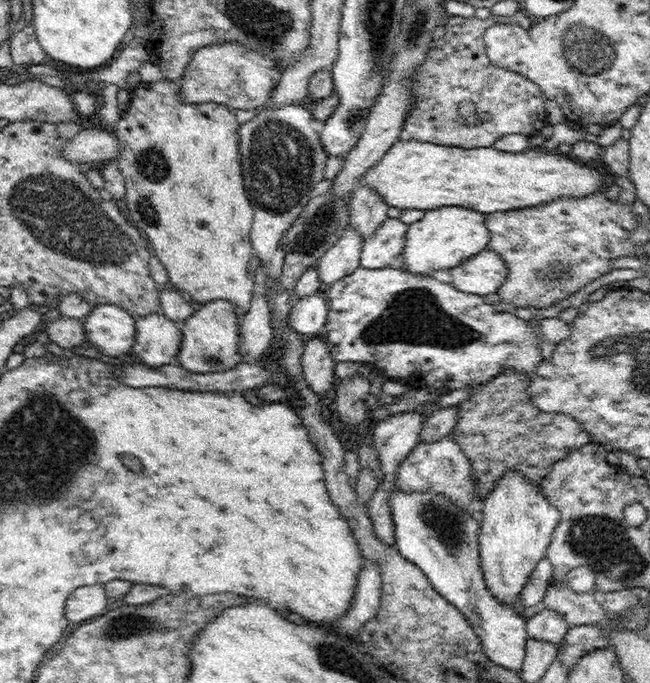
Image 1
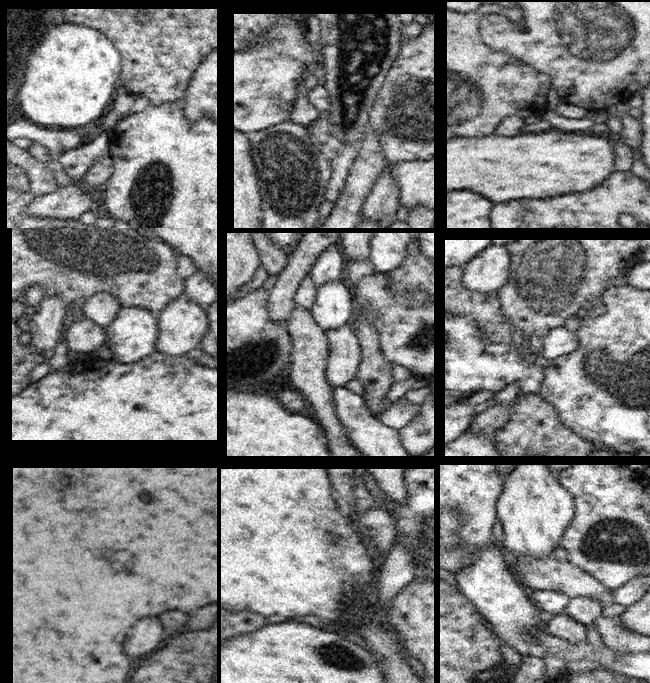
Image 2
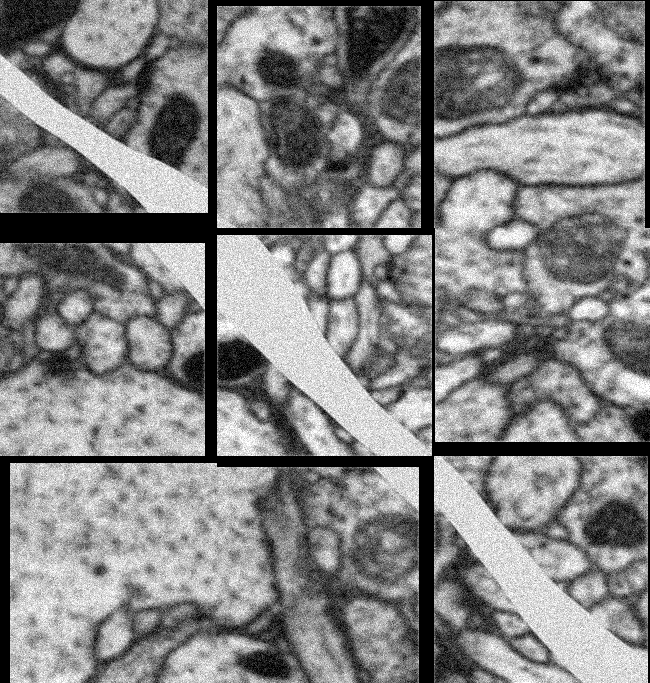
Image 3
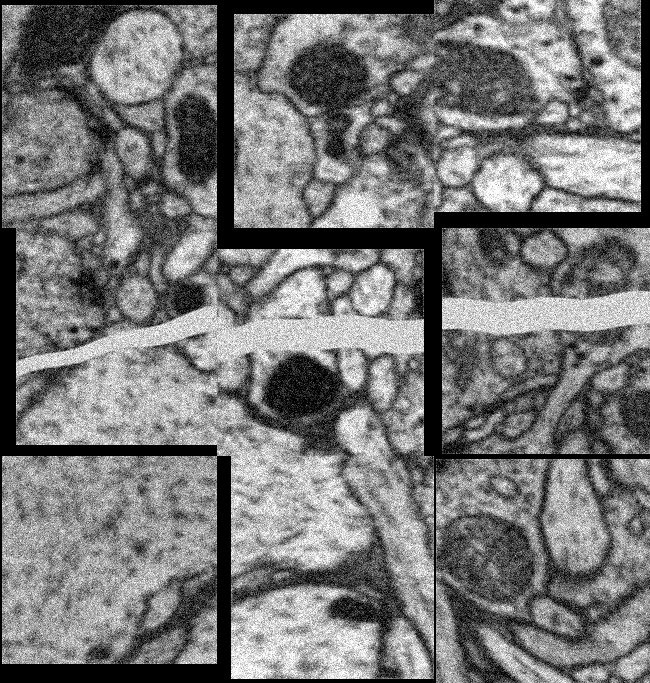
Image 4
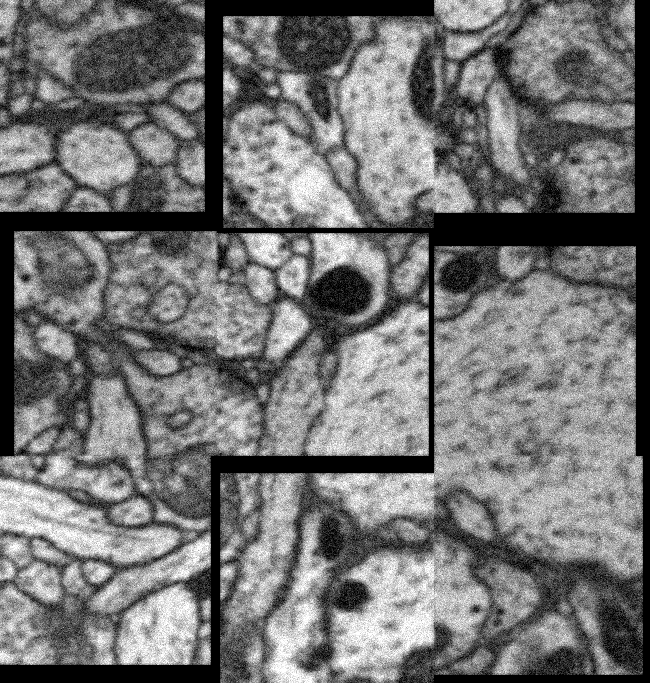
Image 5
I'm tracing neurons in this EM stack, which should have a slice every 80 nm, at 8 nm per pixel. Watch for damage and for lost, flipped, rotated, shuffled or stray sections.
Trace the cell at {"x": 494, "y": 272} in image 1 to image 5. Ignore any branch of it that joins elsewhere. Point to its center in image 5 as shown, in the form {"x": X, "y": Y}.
{"x": 86, "y": 206}

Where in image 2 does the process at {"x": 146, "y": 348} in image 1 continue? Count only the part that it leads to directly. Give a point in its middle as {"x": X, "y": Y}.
{"x": 182, "y": 324}

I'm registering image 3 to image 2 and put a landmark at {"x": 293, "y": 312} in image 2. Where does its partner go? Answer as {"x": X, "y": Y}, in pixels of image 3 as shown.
{"x": 306, "y": 280}

